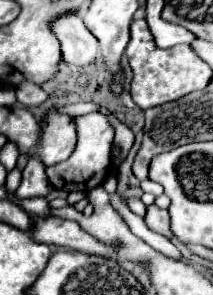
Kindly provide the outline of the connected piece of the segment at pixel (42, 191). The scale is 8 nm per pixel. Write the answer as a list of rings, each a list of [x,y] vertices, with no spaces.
[[[30,157],[28,165],[22,173],[22,183],[16,189],[18,199],[32,199],[32,197],[46,197],[52,191],[52,185],[46,177],[44,165],[40,163],[38,157]]]

